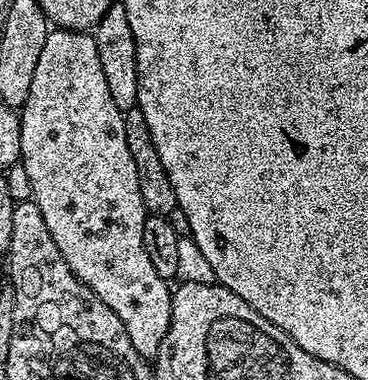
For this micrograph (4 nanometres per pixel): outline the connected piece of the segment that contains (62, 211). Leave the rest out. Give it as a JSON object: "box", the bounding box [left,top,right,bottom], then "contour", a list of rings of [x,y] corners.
{"box":[19,27,172,359],"contour":[[[59,27],[49,28],[46,35],[46,43],[42,47],[42,52],[38,54],[38,68],[34,70],[34,80],[30,82],[30,95],[26,103],[19,110],[21,123],[21,155],[19,164],[26,167],[26,175],[30,175],[31,200],[42,211],[42,219],[46,222],[50,236],[58,246],[58,251],[62,259],[74,271],[74,275],[102,303],[122,319],[126,327],[126,335],[130,335],[130,343],[134,343],[134,351],[145,359],[155,358],[160,352],[162,343],[168,334],[170,327],[170,315],[172,314],[172,289],[169,282],[163,281],[154,271],[150,259],[146,256],[146,243],[142,243],[142,227],[144,226],[145,211],[142,203],[142,191],[138,191],[138,167],[134,167],[134,158],[130,156],[130,147],[126,143],[126,123],[124,122],[124,112],[114,103],[114,98],[110,95],[110,86],[106,83],[106,74],[102,72],[102,62],[98,60],[98,43],[91,32],[79,29],[62,29]]]}

